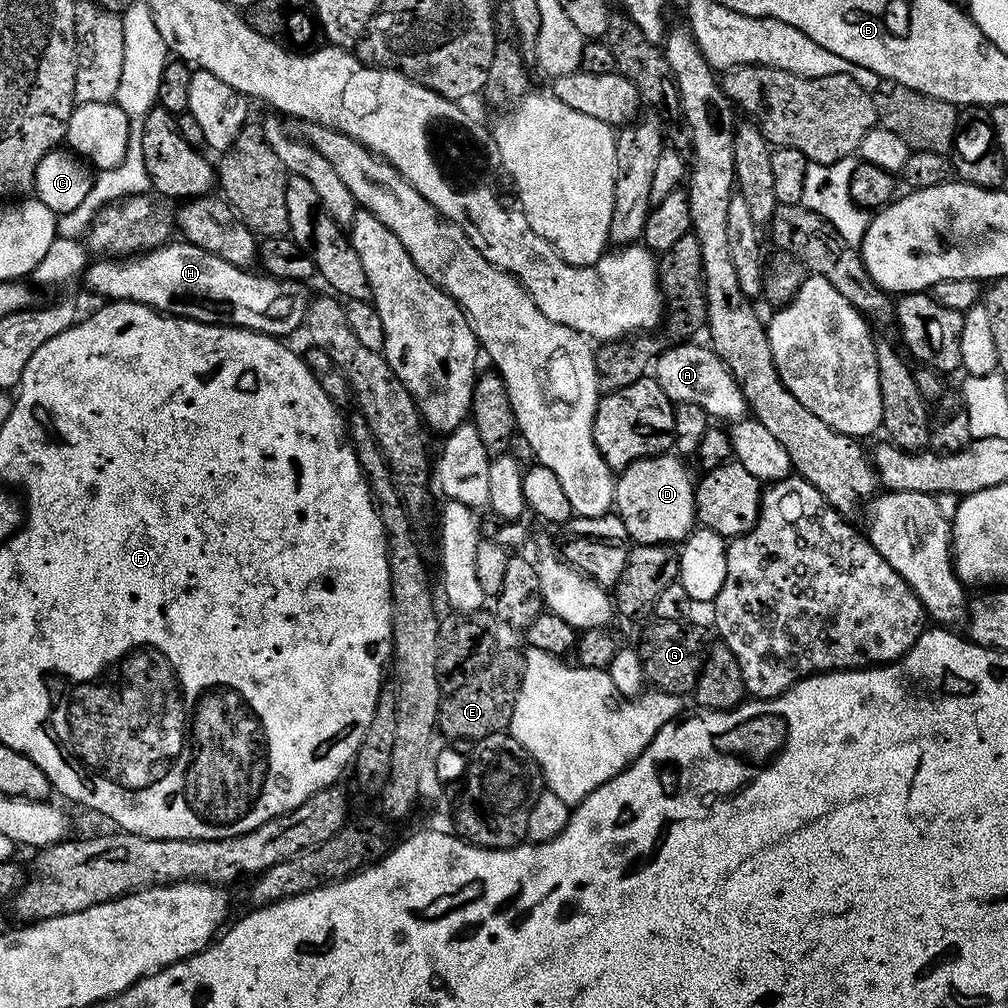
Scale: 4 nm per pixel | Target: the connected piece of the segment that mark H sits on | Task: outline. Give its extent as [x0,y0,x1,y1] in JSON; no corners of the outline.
[86,243,310,338]

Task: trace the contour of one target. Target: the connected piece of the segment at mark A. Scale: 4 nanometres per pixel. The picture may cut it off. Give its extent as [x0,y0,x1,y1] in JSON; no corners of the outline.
[654,342,746,422]

